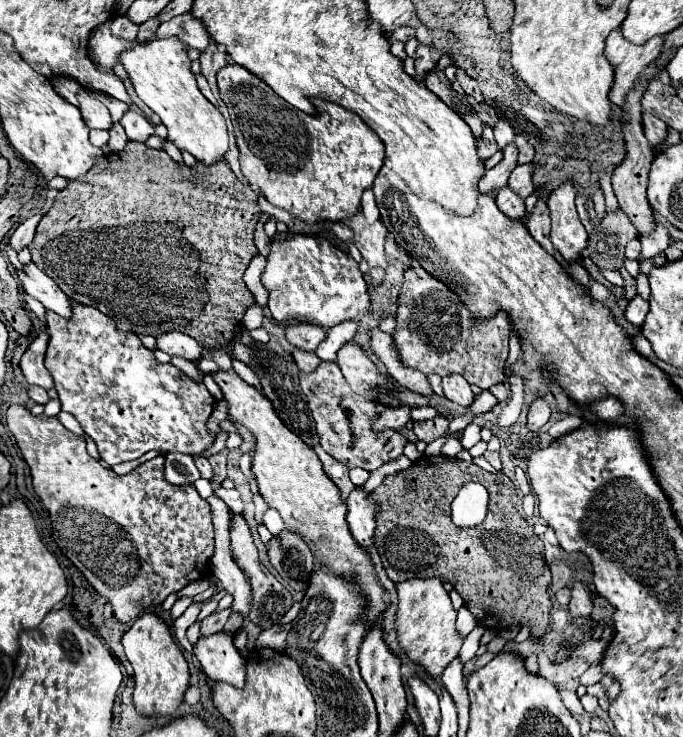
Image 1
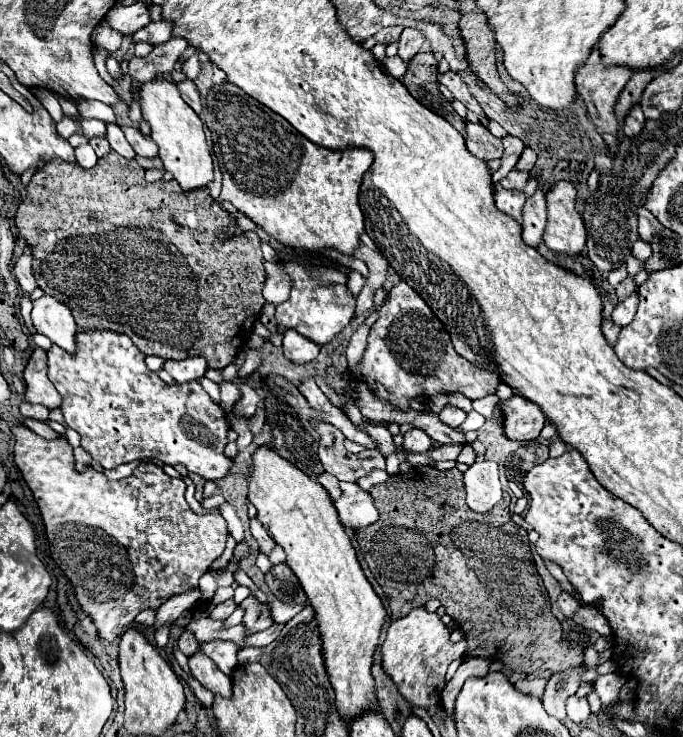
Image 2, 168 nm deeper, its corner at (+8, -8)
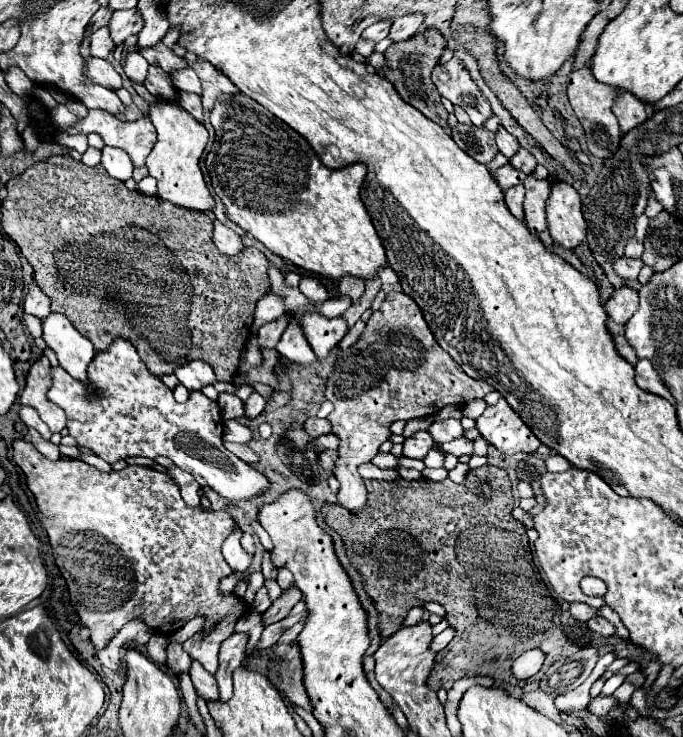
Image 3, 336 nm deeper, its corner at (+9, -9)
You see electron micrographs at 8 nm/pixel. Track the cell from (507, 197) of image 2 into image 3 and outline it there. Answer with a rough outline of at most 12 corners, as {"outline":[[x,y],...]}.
{"outline":[[524,186],[504,192],[506,206],[516,218],[524,220]]}

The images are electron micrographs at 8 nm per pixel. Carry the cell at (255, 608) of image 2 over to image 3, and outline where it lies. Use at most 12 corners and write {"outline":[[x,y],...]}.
{"outline":[[246,634],[220,646],[220,702],[232,696],[232,672],[246,666]]}

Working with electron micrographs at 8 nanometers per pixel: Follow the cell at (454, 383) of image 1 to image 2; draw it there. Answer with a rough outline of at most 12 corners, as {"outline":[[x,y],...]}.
{"outline":[[445,405],[439,413],[441,421],[457,429],[467,413],[459,407]]}

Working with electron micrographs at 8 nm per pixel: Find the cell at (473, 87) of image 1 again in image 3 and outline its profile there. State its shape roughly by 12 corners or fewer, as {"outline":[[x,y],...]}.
{"outline":[[456,56],[434,68],[442,98],[464,108],[474,126],[492,116],[490,102]]}

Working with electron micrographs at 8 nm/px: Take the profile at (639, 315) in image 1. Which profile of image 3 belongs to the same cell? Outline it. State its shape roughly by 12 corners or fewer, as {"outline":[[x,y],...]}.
{"outline":[[614,288],[604,310],[616,324],[626,324],[638,308],[638,292]]}

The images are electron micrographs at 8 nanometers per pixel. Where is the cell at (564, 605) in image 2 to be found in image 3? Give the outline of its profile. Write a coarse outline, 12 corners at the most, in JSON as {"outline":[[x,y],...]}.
{"outline":[[580,602],[570,604],[570,614],[576,620],[590,620],[598,610]]}

